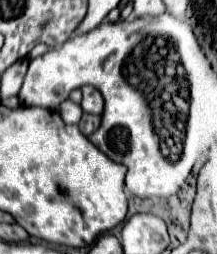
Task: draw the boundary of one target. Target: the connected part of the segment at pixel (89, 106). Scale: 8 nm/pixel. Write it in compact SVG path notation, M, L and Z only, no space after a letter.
M91 85L81 87L81 91L83 91L83 101L81 101L83 111L91 113L91 115L101 115L103 113L103 97L101 97L101 93Z

